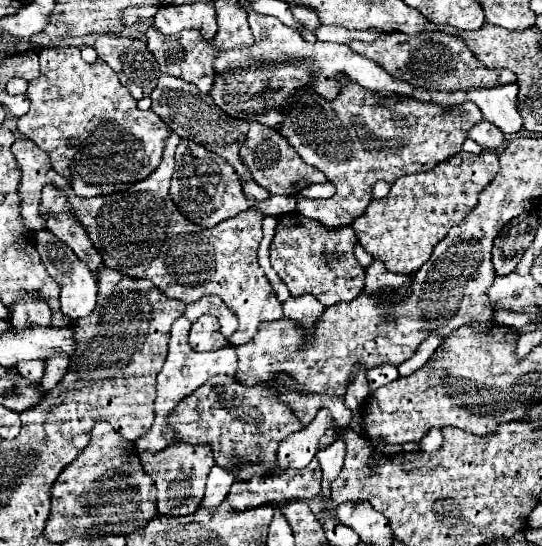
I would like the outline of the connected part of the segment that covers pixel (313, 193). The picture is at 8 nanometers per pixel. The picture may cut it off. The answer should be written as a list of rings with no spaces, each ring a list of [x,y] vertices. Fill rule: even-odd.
[[[327,181],[323,185],[311,185],[311,187],[305,187],[303,191],[297,193],[297,199],[299,197],[305,197],[305,199],[327,199],[331,197],[335,191],[333,191],[333,185]]]

